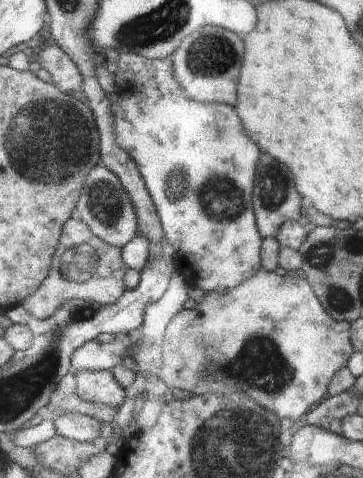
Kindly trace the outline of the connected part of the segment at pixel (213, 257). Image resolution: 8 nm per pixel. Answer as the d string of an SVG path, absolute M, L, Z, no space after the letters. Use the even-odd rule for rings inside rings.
M137 55L137 75L131 71L123 71L121 63L118 64L119 71L116 74L116 83L118 93L114 96L113 107L115 108L115 119L117 119L117 141L137 160L140 167L140 174L144 176L145 187L148 187L149 195L152 195L156 211L159 213L160 222L163 224L164 233L168 242L171 243L176 264L185 265L192 269L191 271L181 271L184 277L192 278L192 284L198 288L205 289L205 292L211 293L211 289L217 287L235 287L243 283L249 277L253 277L261 268L261 251L263 250L264 239L259 235L257 225L255 225L255 213L253 213L253 201L251 201L251 191L253 191L253 175L255 175L255 165L259 159L259 149L257 145L243 133L241 121L229 105L199 105L193 103L185 97L183 85L177 80L176 64L173 63L172 55L162 60L152 60L145 56Z

